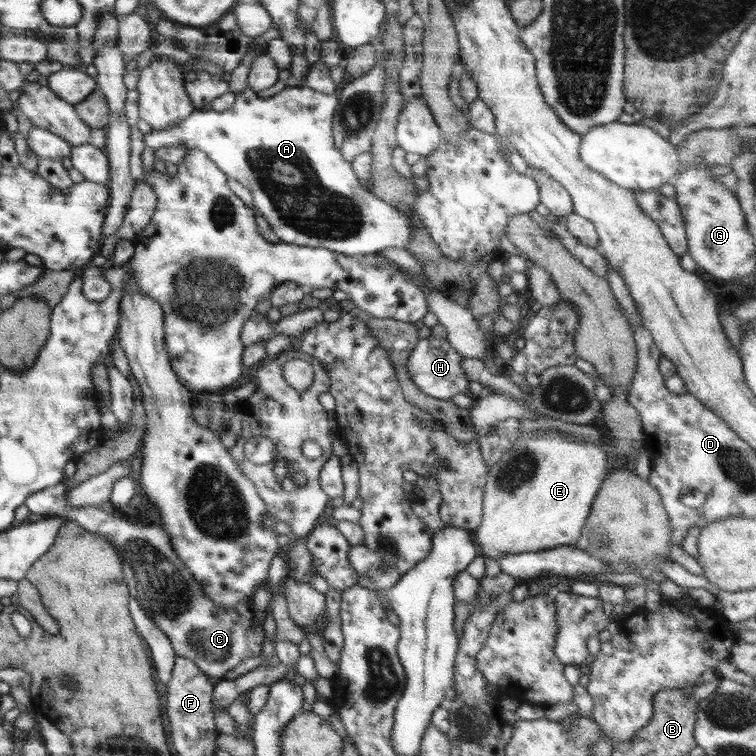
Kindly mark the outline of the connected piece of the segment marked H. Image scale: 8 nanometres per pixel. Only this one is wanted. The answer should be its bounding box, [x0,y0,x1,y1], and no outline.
[406,336,470,401]

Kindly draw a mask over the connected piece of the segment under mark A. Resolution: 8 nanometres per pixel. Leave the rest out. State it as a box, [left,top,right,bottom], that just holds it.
[144,84,412,255]

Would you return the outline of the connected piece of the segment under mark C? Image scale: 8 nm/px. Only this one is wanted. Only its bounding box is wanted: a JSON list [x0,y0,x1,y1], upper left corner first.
[24,481,265,680]

